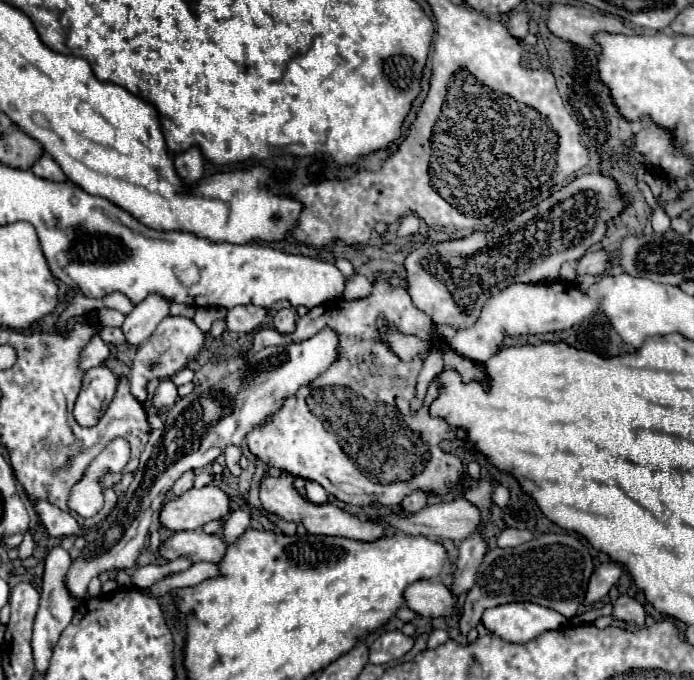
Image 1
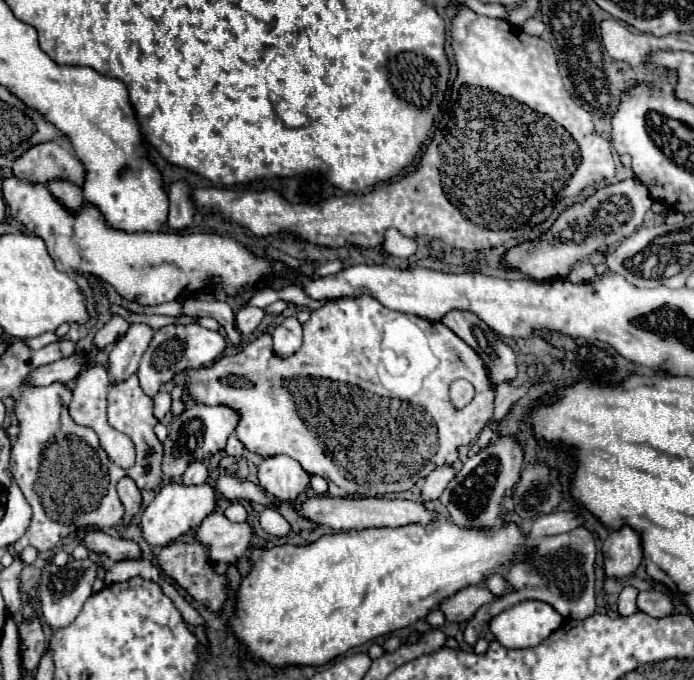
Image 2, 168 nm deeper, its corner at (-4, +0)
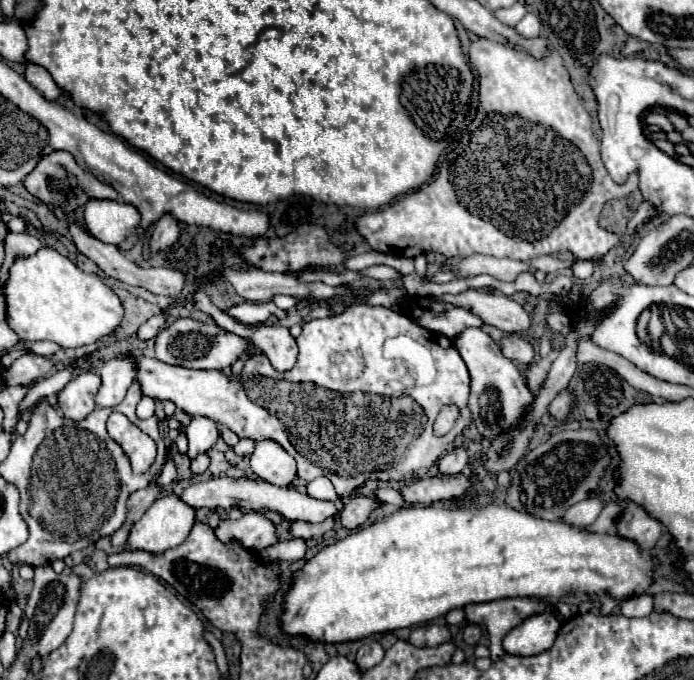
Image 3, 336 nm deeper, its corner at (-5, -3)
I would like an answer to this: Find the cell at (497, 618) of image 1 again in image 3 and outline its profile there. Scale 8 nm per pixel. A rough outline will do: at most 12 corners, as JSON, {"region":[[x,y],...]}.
{"region":[[553,613],[533,615],[505,635],[509,655],[539,655],[559,627]]}

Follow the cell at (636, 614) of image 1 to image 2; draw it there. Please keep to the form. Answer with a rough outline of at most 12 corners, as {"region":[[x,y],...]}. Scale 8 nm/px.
{"region":[[640,592],[636,606],[652,618],[672,612],[672,600],[664,592]]}

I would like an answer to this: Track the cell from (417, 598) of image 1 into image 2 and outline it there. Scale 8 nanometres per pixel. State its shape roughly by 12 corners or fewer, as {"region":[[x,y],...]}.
{"region":[[468,586],[438,608],[448,622],[470,620],[494,594]]}

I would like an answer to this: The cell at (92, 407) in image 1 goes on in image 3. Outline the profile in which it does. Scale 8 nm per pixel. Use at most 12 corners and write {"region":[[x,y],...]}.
{"region":[[79,373],[57,395],[57,405],[73,421],[95,409],[101,377]]}

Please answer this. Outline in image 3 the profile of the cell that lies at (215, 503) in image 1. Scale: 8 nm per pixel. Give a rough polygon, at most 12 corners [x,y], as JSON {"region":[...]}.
{"region":[[177,495],[157,499],[131,527],[129,551],[181,545],[195,509]]}

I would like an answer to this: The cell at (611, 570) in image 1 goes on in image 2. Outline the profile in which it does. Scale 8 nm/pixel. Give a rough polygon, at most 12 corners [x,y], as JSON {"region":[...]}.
{"region":[[632,528],[610,532],[602,546],[604,576],[626,578],[642,562]]}

